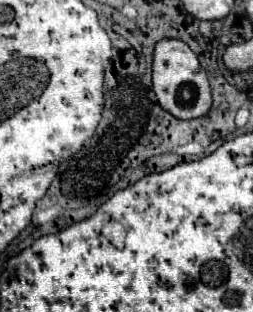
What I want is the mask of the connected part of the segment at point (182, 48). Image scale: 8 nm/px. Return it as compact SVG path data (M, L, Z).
M164 38L156 44L154 62L152 62L152 84L158 104L176 118L190 120L204 116L212 104L212 92L208 84L206 70L198 62L198 56L190 50L190 46L182 40Z

